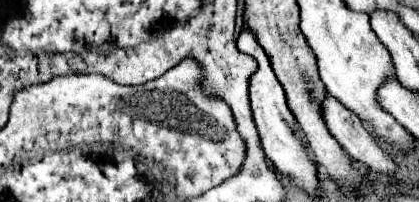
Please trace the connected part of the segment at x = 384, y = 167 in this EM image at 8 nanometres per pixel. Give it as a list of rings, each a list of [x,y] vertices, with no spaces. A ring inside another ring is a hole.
[[[331,95],[323,99],[323,117],[329,133],[355,161],[365,163],[371,171],[381,175],[393,175],[397,171],[391,155],[375,143],[373,135],[369,135],[359,117],[355,117]]]

